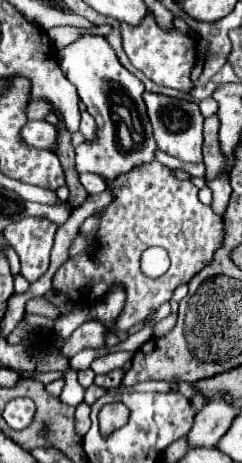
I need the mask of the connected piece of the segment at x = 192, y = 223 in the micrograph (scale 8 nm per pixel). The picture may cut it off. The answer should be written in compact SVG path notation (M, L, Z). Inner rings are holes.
M158 161L114 179L108 187L116 199L98 215L88 217L80 227L82 233L100 243L100 251L66 261L56 271L52 287L70 301L80 301L98 299L114 283L122 283L128 297L122 315L116 319L116 329L128 331L136 323L146 321L162 303L170 301L178 285L188 283L198 271L210 265L210 259L224 241L224 223L212 207L198 201L198 189L190 181L176 179L172 171ZM152 245L164 247L172 261L170 269L158 279L150 279L140 271L140 255Z

